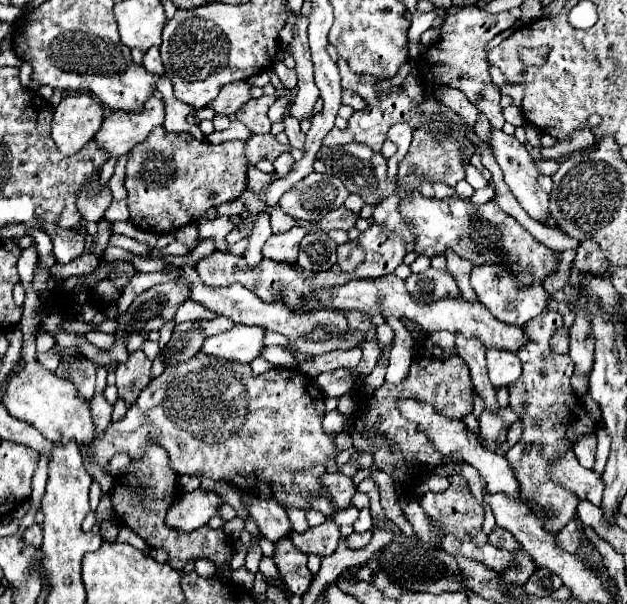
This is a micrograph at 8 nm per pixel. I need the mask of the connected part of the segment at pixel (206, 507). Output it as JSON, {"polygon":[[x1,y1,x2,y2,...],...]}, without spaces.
{"polygon":[[203,489,181,493,179,499,167,511,165,523,177,531,197,529,201,525,207,525,207,521,217,515,217,505,221,503,223,501,215,493]]}

